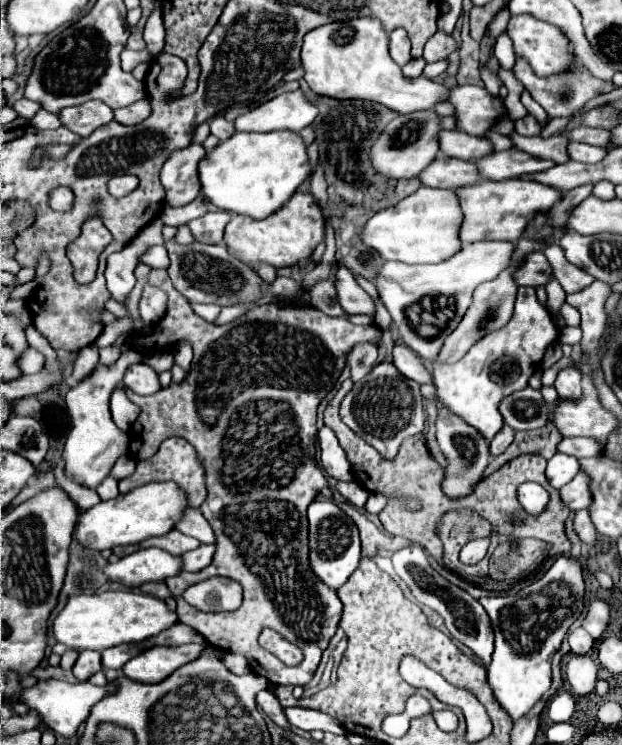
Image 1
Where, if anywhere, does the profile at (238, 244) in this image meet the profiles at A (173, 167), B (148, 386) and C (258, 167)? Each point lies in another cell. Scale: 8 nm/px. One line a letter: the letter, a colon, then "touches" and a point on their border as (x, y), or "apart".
A: apart
B: apart
C: touches (268, 215)

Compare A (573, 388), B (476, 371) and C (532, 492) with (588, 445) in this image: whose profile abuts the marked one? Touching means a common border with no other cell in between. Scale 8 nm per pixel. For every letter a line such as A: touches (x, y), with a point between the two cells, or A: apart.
A: apart
B: apart
C: apart

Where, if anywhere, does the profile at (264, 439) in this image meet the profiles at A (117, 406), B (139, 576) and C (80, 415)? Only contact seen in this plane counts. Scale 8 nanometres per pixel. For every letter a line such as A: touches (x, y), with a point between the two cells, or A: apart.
A: touches (138, 413)
B: touches (172, 575)
C: touches (129, 442)

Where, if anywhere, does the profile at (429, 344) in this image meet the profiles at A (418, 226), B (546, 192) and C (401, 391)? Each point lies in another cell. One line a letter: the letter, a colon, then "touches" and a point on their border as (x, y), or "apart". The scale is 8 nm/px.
A: touches (424, 263)
B: touches (488, 240)
C: apart

